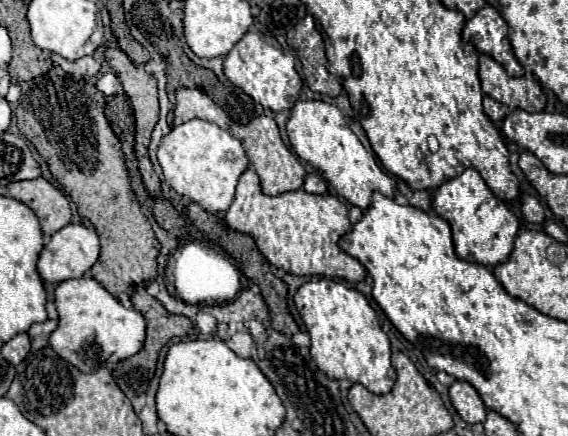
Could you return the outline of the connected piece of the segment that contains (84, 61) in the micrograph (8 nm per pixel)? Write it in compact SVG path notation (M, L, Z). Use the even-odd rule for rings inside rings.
M52 55L52 61L56 65L60 65L68 75L76 75L76 77L92 77L100 73L100 63L94 57L82 57L78 61L66 61L60 55Z

